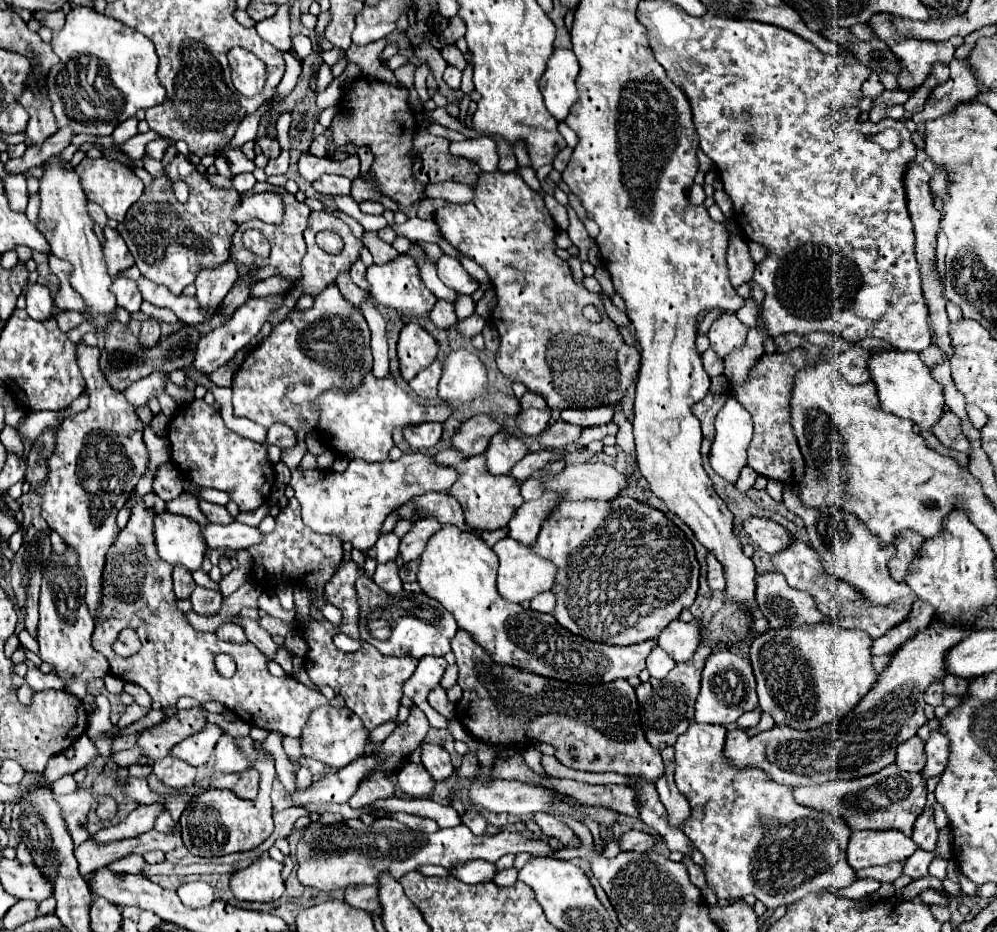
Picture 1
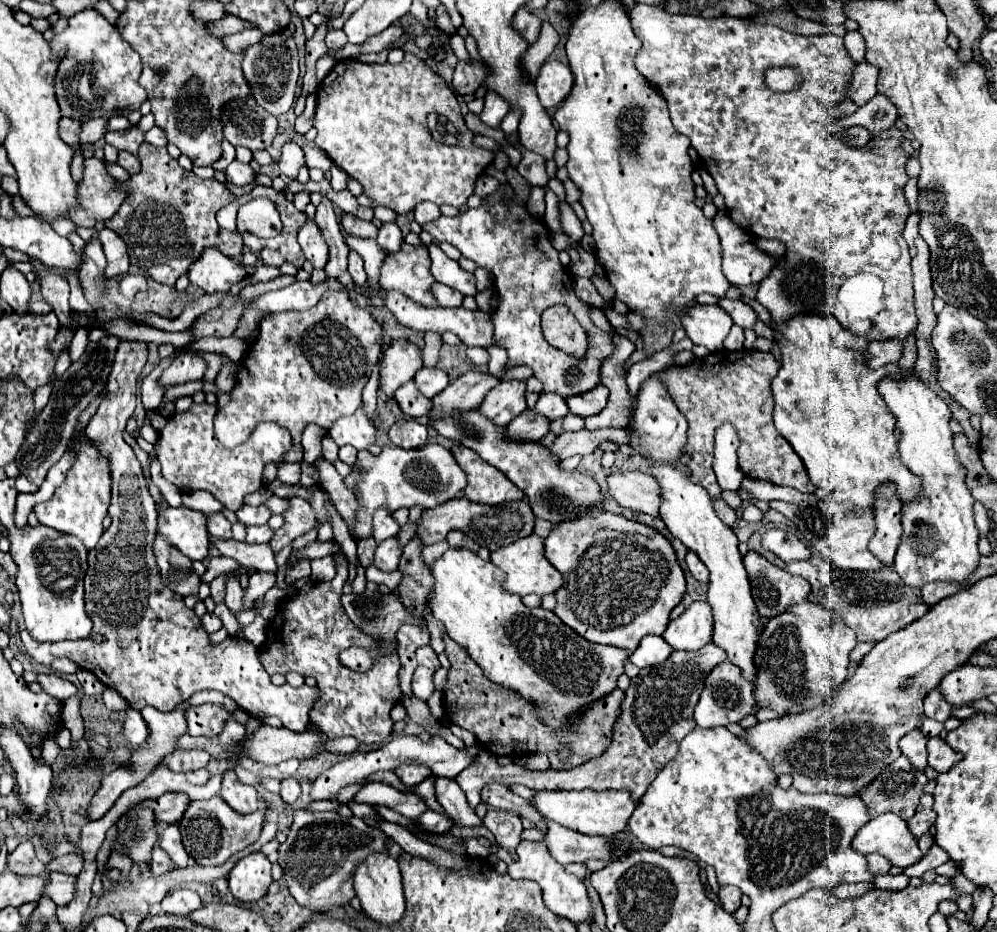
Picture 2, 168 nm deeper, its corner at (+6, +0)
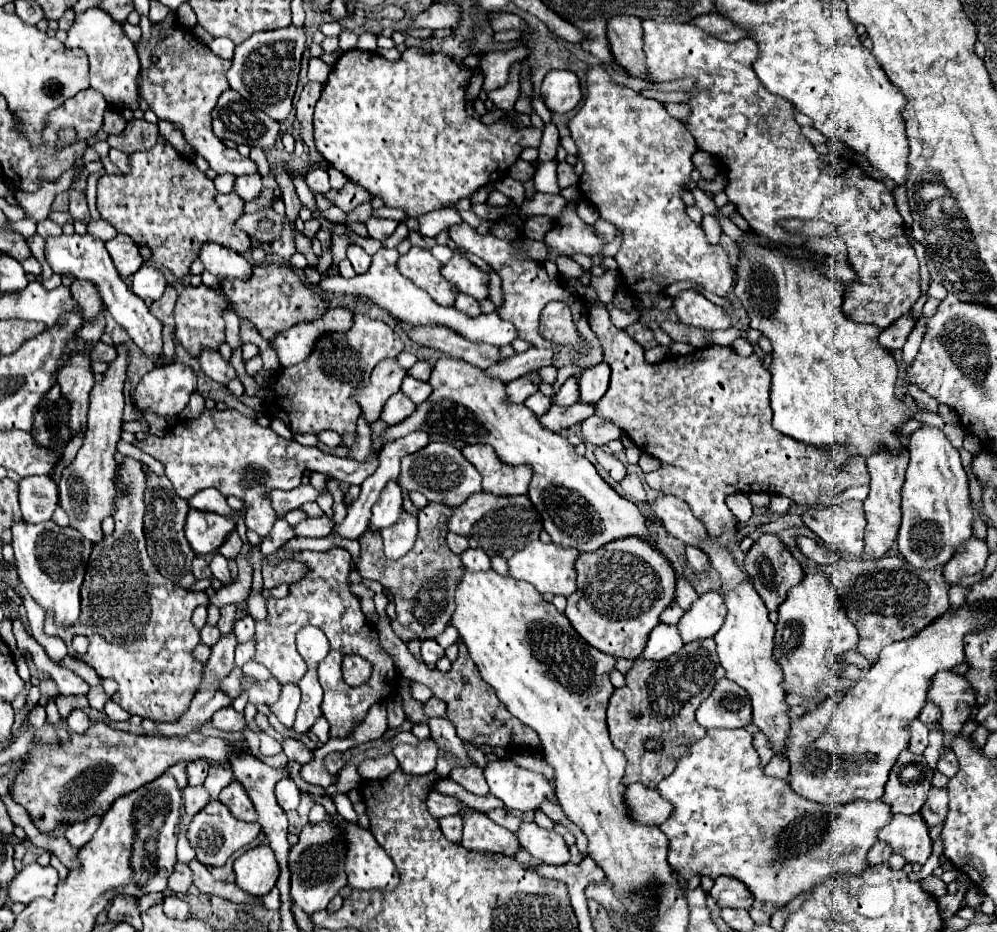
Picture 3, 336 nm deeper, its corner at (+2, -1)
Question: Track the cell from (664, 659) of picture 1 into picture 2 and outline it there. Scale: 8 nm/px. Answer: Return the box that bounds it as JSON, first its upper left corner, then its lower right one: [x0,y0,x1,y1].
[630,635,672,669]

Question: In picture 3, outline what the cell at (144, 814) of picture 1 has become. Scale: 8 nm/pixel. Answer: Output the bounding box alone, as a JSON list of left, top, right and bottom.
[182,786,210,816]

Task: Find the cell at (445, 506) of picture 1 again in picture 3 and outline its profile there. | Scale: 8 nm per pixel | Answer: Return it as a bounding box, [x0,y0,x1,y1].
[460,548,490,570]

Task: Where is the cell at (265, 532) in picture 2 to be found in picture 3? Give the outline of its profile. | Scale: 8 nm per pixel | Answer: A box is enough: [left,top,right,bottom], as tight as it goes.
[260,518,296,554]

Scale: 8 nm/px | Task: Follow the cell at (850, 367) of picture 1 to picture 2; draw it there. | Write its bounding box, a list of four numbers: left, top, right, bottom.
[864,341,902,369]

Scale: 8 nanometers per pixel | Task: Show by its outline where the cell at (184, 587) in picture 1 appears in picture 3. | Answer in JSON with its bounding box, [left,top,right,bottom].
[142,464,194,588]

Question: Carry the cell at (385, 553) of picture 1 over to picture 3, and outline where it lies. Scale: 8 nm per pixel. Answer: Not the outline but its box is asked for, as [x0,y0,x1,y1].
[372,482,402,530]

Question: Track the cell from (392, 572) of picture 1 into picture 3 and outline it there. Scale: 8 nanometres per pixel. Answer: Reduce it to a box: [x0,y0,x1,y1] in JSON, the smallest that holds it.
[380,510,418,558]

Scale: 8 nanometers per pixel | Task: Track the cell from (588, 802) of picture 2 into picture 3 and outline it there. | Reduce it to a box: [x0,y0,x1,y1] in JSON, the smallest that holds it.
[626,784,670,824]

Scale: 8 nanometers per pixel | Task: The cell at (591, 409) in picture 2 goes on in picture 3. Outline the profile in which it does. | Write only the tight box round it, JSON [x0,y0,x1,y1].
[578,362,610,404]

